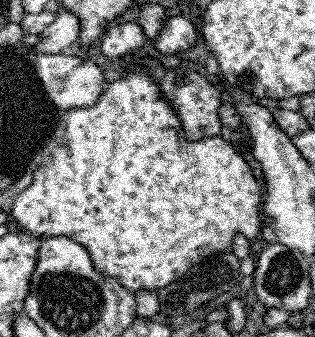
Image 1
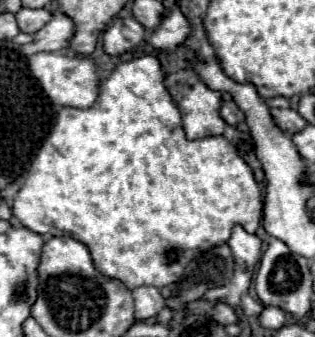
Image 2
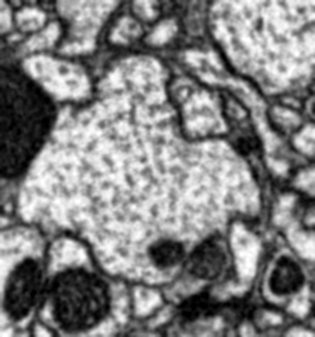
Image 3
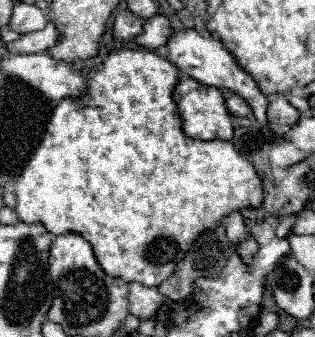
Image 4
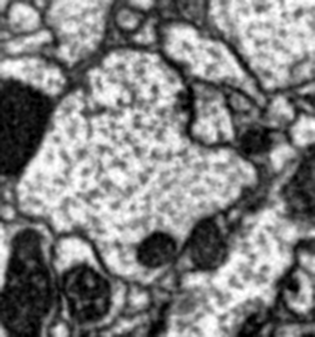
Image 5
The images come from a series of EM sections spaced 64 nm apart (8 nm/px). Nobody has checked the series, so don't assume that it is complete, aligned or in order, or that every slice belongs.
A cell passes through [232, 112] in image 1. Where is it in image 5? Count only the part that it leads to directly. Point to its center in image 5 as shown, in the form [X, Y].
[241, 105]

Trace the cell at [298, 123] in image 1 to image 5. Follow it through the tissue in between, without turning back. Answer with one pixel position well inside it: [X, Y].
[280, 113]

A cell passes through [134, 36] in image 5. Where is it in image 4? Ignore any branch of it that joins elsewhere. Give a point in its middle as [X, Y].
[158, 31]

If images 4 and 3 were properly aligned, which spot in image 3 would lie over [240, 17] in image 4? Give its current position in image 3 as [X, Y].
[240, 17]

